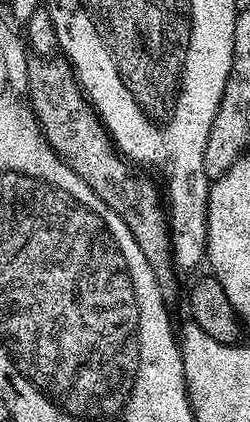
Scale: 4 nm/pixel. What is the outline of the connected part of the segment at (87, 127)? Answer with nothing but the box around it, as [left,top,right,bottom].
[27,55,177,299]

